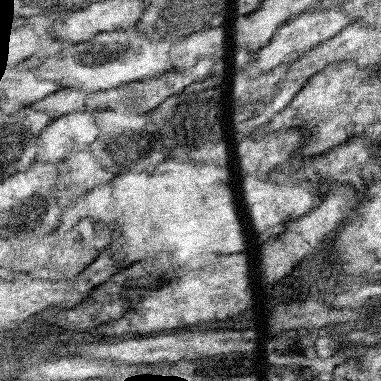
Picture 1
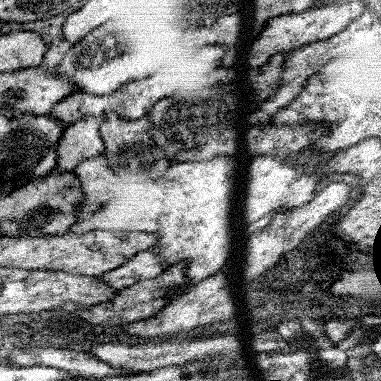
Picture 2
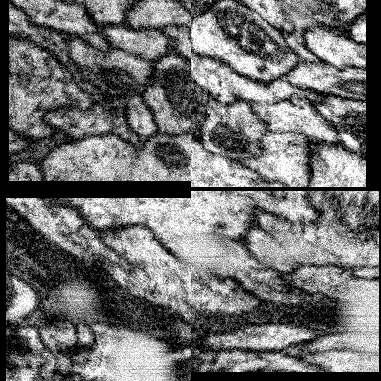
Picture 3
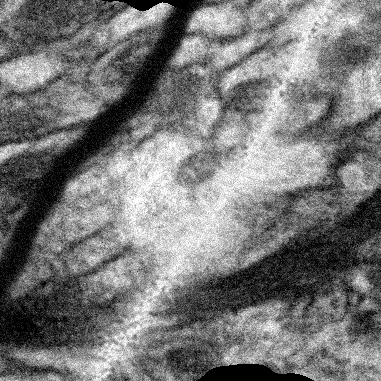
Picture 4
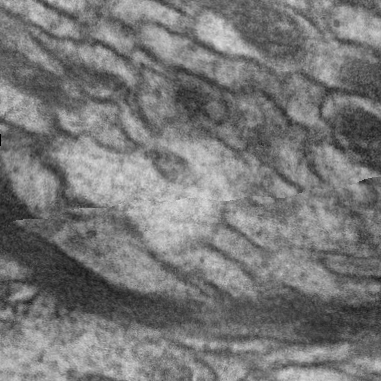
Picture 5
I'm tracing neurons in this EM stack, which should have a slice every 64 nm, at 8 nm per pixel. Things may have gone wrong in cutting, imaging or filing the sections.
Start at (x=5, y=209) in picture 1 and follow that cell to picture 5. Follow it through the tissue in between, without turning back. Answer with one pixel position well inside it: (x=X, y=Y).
(x=324, y=160)

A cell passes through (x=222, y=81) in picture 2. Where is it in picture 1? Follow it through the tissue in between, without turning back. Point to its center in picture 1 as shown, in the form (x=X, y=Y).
(x=206, y=123)

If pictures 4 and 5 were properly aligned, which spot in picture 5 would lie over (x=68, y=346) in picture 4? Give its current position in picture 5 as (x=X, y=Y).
(x=272, y=343)

